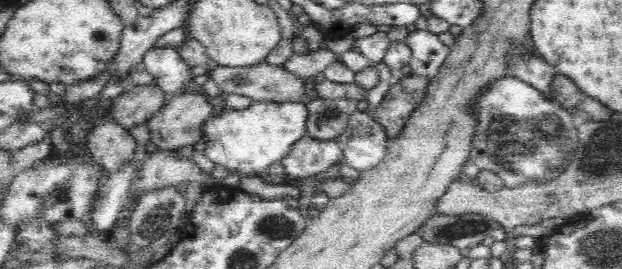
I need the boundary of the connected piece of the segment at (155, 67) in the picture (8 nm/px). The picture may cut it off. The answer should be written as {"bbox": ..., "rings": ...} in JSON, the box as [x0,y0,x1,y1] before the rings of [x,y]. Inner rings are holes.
{"bbox":[143,47,194,97],"rings":[[[178,47],[151,48],[143,57],[143,67],[153,75],[153,83],[169,97],[187,94],[187,83],[194,78]]]}

